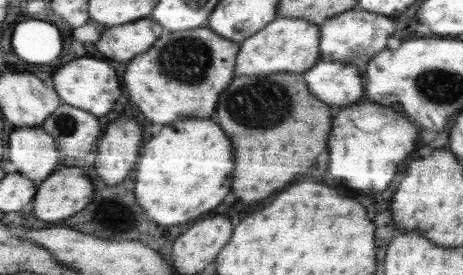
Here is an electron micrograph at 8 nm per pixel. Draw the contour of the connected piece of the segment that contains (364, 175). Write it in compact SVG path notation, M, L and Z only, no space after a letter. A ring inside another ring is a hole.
M367 100L341 108L341 113L333 117L330 131L329 173L339 179L341 185L359 191L385 191L397 175L397 165L427 136L420 134L420 129L403 114L397 115L394 109Z

